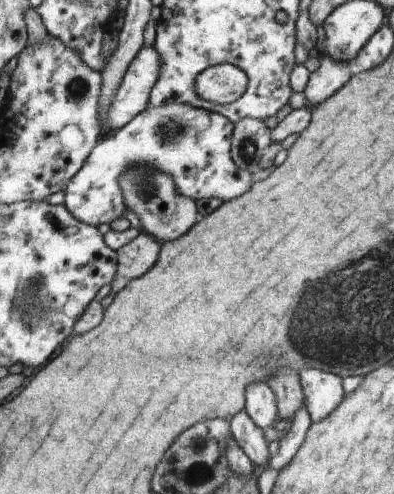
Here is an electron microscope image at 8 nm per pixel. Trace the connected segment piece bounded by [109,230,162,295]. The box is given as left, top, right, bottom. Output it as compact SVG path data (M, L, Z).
M145 230L135 240L118 250L117 274L110 285L111 294L117 294L133 280L149 272L159 260L162 243Z

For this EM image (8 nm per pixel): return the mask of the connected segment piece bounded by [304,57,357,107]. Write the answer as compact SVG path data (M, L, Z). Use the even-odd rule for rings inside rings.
M322 57L321 65L310 76L309 84L304 90L307 106L315 107L315 104L325 102L331 98L349 78L357 72L353 63L340 63L331 57Z

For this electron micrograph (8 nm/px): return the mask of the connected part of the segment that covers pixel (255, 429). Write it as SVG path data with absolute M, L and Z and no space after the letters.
M246 409L241 410L235 416L229 418L232 428L232 436L243 447L243 450L251 457L251 460L257 466L267 464L269 468L268 442L263 436L262 429L252 418Z

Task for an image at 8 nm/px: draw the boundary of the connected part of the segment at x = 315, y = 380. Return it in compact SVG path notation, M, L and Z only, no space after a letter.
M308 368L300 377L312 424L325 420L347 395L344 378L338 374Z

